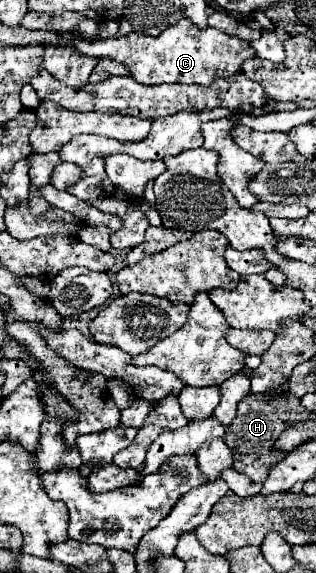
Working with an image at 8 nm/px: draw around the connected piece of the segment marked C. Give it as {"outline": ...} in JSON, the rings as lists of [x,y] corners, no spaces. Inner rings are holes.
{"outline":[[[182,18],[178,24],[164,30],[160,36],[144,36],[144,34],[128,34],[116,40],[76,40],[76,50],[86,56],[96,58],[112,58],[122,62],[132,78],[140,84],[212,84],[218,76],[234,76],[240,72],[240,66],[246,58],[254,58],[254,48],[234,36],[228,36],[216,28],[200,30],[190,20]]]}

